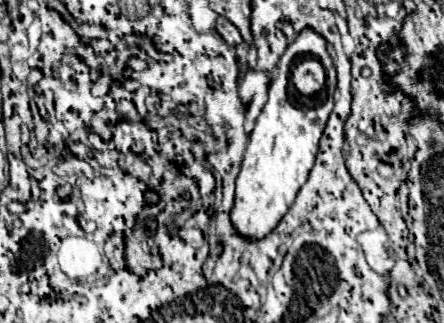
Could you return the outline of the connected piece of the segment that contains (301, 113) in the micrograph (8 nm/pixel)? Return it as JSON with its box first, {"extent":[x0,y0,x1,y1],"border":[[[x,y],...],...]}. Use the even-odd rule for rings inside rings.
{"extent":[232,28,336,238],"border":[[[304,28],[294,44],[288,44],[284,56],[278,62],[278,68],[270,82],[270,98],[262,108],[262,114],[256,120],[256,126],[250,134],[248,148],[244,152],[244,162],[236,180],[236,198],[232,208],[232,224],[234,228],[248,238],[266,236],[280,218],[288,212],[294,202],[298,190],[308,180],[308,174],[314,166],[318,144],[322,138],[322,128],[326,128],[326,120],[334,110],[334,92],[336,92],[336,68],[328,54],[328,42],[322,34],[312,28]],[[312,56],[320,60],[326,70],[324,90],[316,94],[316,98],[308,100],[288,100],[288,84],[290,84],[290,68],[298,62],[298,58]]]}

